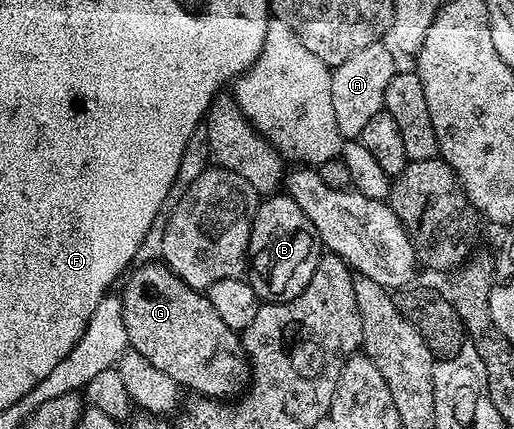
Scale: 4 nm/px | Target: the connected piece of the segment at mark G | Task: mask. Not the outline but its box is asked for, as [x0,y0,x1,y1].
[121,260,252,400]

